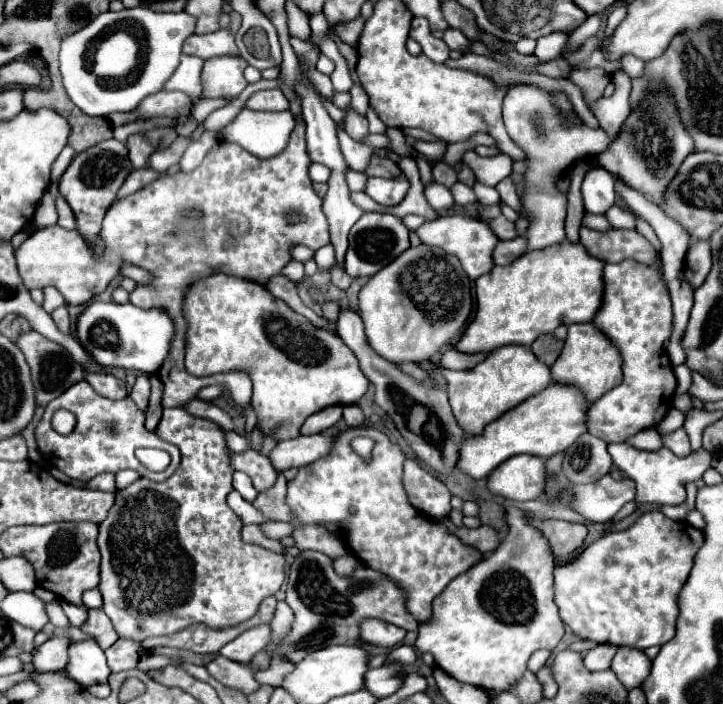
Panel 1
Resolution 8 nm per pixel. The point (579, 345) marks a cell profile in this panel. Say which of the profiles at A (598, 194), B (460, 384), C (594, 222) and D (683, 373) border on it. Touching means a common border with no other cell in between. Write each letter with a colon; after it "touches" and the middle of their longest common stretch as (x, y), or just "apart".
A: apart
B: touches (550, 374)
C: apart
D: apart

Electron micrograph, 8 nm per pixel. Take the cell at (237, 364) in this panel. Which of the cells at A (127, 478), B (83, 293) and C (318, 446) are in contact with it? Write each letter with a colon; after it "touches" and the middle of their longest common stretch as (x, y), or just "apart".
A: apart
B: touches (186, 330)
C: touches (288, 438)

